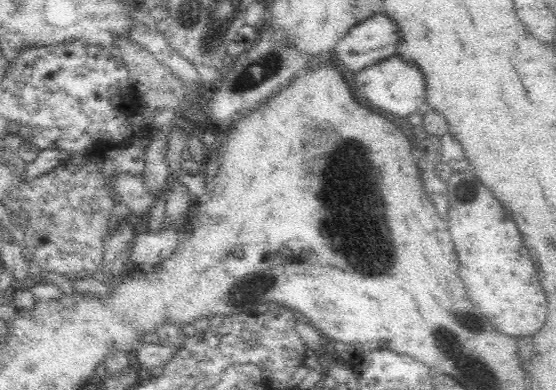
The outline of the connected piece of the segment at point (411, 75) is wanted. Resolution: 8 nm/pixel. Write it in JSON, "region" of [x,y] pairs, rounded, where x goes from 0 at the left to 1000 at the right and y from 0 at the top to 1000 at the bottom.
{"region":[[[716,141],[662,169],[640,187],[637,233],[658,254],[658,264],[674,285],[721,310],[736,295],[745,295],[757,267],[764,264],[764,200],[748,162],[730,159]]]}

